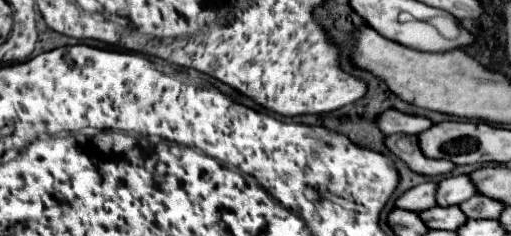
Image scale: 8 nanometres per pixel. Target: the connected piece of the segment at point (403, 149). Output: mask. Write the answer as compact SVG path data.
M389 135L385 137L385 147L399 157L413 173L435 177L435 175L445 175L455 169L453 163L445 159L425 159L421 155L421 149L417 147L417 137L415 135Z

